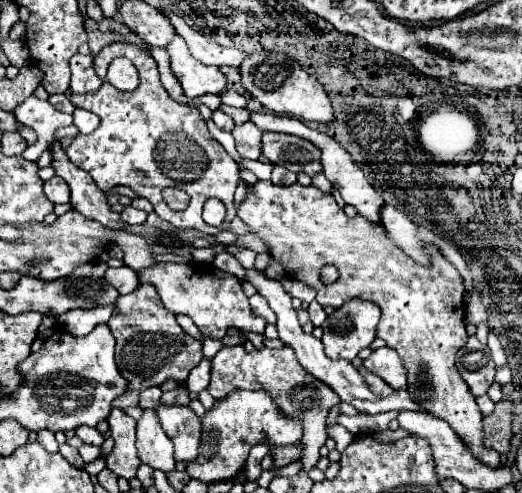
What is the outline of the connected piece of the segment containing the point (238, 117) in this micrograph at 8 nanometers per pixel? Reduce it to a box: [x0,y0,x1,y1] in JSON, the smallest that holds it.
[219,104,249,124]

